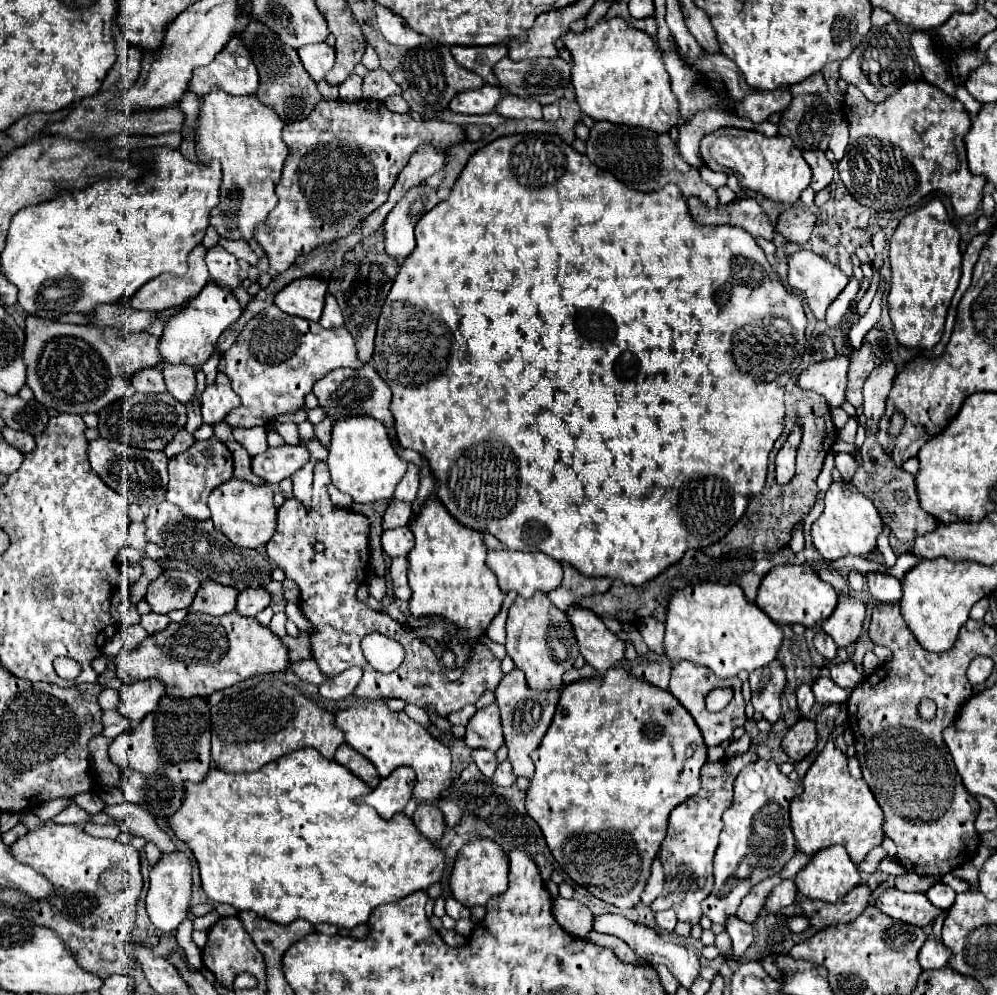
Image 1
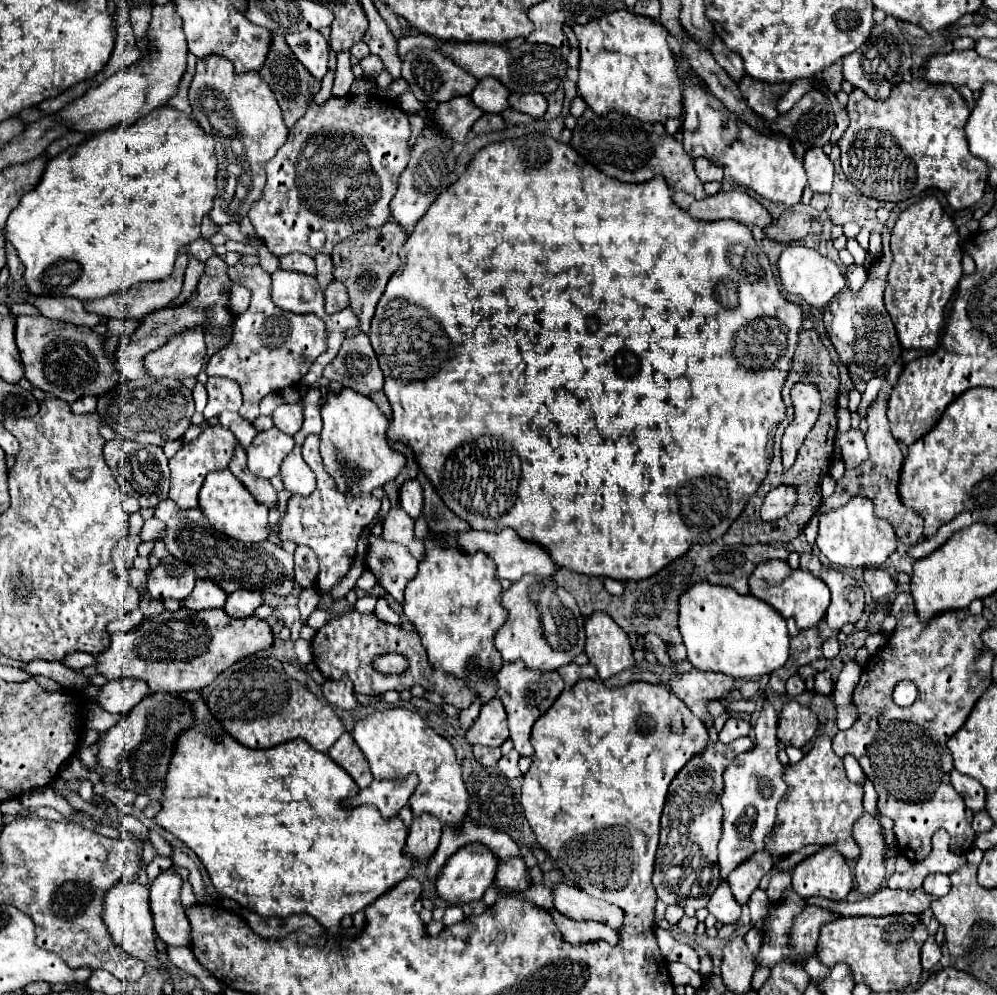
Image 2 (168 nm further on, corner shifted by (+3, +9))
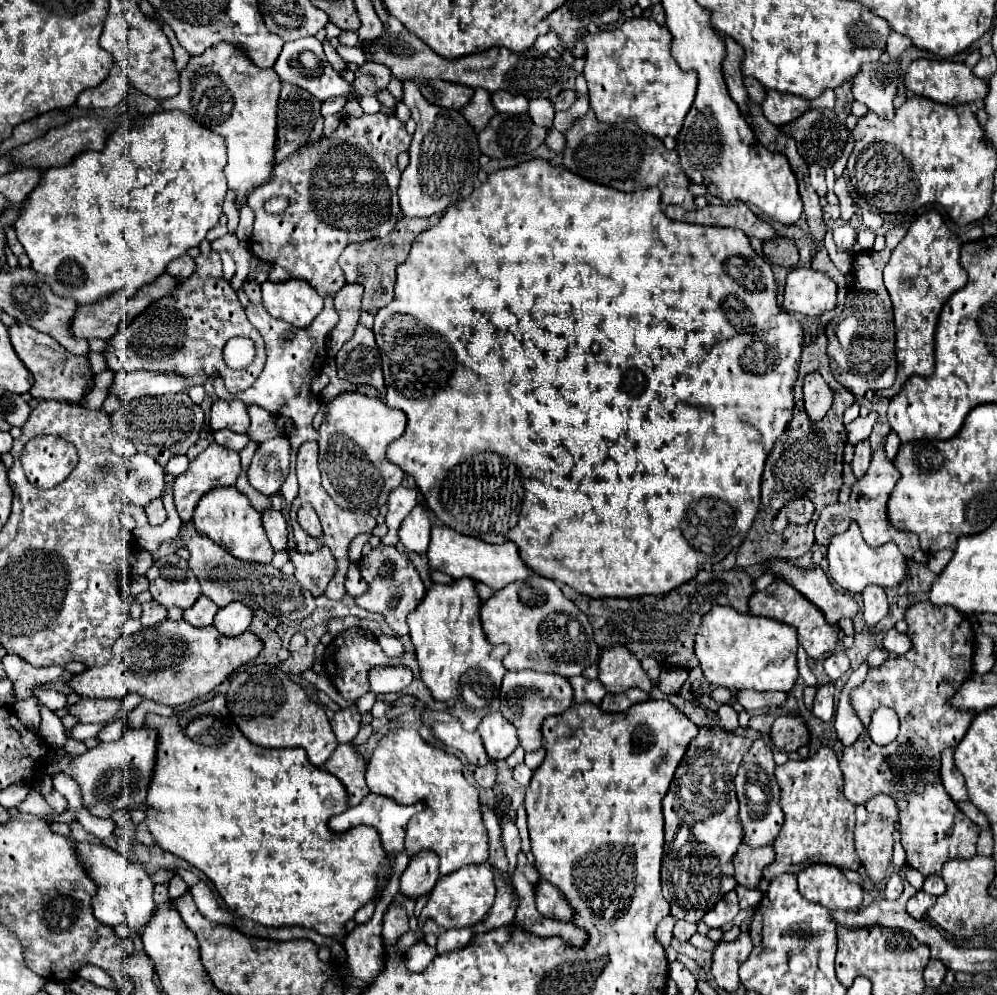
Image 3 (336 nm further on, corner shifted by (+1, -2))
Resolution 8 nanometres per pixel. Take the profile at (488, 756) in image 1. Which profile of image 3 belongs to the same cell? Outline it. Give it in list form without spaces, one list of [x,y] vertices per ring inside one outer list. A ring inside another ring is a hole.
[[[490,764],[490,766],[484,766],[484,768],[476,768],[474,770],[474,778],[476,778],[480,788],[492,788],[492,784],[496,782],[496,764]]]

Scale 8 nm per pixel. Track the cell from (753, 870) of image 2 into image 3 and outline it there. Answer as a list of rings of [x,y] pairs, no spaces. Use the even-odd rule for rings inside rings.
[[[740,844],[732,862],[736,868],[736,874],[734,874],[736,882],[746,888],[756,888],[762,878],[762,868],[774,862],[774,846],[770,844],[770,846],[750,848],[746,844]]]

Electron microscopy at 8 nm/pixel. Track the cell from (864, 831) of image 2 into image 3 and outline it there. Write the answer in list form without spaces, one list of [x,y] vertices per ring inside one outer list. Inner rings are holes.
[[[878,794],[856,808],[856,852],[872,882],[882,882],[892,860],[892,832],[898,822],[898,804],[886,794]]]

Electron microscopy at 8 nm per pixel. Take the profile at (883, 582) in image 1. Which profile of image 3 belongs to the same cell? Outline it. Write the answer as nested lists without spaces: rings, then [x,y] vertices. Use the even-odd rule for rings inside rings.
[[[868,586],[862,594],[864,598],[864,620],[868,626],[876,626],[888,614],[886,592],[878,586]]]

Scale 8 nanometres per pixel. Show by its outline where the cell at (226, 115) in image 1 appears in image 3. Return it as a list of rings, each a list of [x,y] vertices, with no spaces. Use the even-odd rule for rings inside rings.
[[[218,42],[204,54],[190,56],[186,68],[180,72],[178,96],[162,100],[162,108],[182,110],[196,122],[202,122],[210,130],[226,136],[228,164],[224,166],[224,174],[228,178],[228,188],[238,192],[238,200],[244,200],[252,192],[252,186],[270,178],[274,168],[280,88],[280,78],[272,68],[262,70],[254,66],[238,46]]]

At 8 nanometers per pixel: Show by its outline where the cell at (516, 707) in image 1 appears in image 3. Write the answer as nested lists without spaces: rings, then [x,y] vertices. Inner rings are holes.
[[[522,670],[522,672],[506,672],[500,688],[500,700],[502,700],[502,712],[510,718],[510,722],[518,730],[520,746],[526,752],[530,752],[542,746],[542,730],[540,730],[542,720],[546,716],[564,714],[574,704],[574,692],[568,678],[562,678],[558,674]]]

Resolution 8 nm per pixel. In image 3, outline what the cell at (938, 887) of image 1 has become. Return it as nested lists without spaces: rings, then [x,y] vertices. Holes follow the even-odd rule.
[[[940,874],[926,876],[926,880],[924,880],[924,888],[922,888],[922,890],[926,890],[926,892],[928,892],[928,894],[932,894],[932,896],[940,896],[940,894],[942,894],[942,890],[946,890],[942,876],[940,876]]]

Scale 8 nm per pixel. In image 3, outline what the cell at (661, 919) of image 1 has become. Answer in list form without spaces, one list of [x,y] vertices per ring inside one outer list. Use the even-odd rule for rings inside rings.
[[[682,920],[676,922],[676,926],[674,926],[674,938],[678,938],[680,942],[688,942],[692,934],[696,934],[696,924],[682,922]]]

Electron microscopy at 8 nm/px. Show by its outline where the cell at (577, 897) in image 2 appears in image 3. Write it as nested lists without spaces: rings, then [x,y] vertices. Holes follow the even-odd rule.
[[[538,880],[534,890],[536,890],[536,908],[540,914],[544,914],[546,918],[556,918],[564,922],[572,920],[574,910],[564,902],[562,892],[554,884],[546,880]]]

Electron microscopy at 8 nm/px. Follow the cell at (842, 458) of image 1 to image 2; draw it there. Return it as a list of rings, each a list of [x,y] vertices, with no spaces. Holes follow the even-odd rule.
[[[852,429],[848,433],[842,433],[838,437],[838,445],[840,445],[842,461],[844,461],[846,469],[858,467],[868,457],[868,449],[866,449],[864,435],[860,429]]]

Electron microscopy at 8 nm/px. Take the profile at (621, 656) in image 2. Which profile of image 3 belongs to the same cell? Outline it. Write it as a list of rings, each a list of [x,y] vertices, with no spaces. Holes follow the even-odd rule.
[[[622,646],[606,648],[600,654],[600,676],[598,680],[610,694],[622,694],[630,688],[640,688],[650,694],[652,682],[642,670],[638,658],[628,654]]]

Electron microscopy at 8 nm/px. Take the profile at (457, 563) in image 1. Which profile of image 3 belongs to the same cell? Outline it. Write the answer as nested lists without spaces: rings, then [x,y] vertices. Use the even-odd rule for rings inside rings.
[[[462,578],[450,586],[434,584],[426,592],[426,598],[416,608],[416,612],[412,612],[408,616],[408,626],[410,626],[410,638],[414,644],[414,654],[416,654],[418,664],[420,664],[422,682],[426,684],[426,688],[430,690],[434,700],[444,702],[452,710],[450,714],[462,722],[464,730],[474,732],[486,714],[492,714],[500,708],[500,684],[502,684],[502,676],[506,674],[502,660],[508,654],[506,644],[492,646],[482,634],[480,598],[476,594],[474,580]]]

